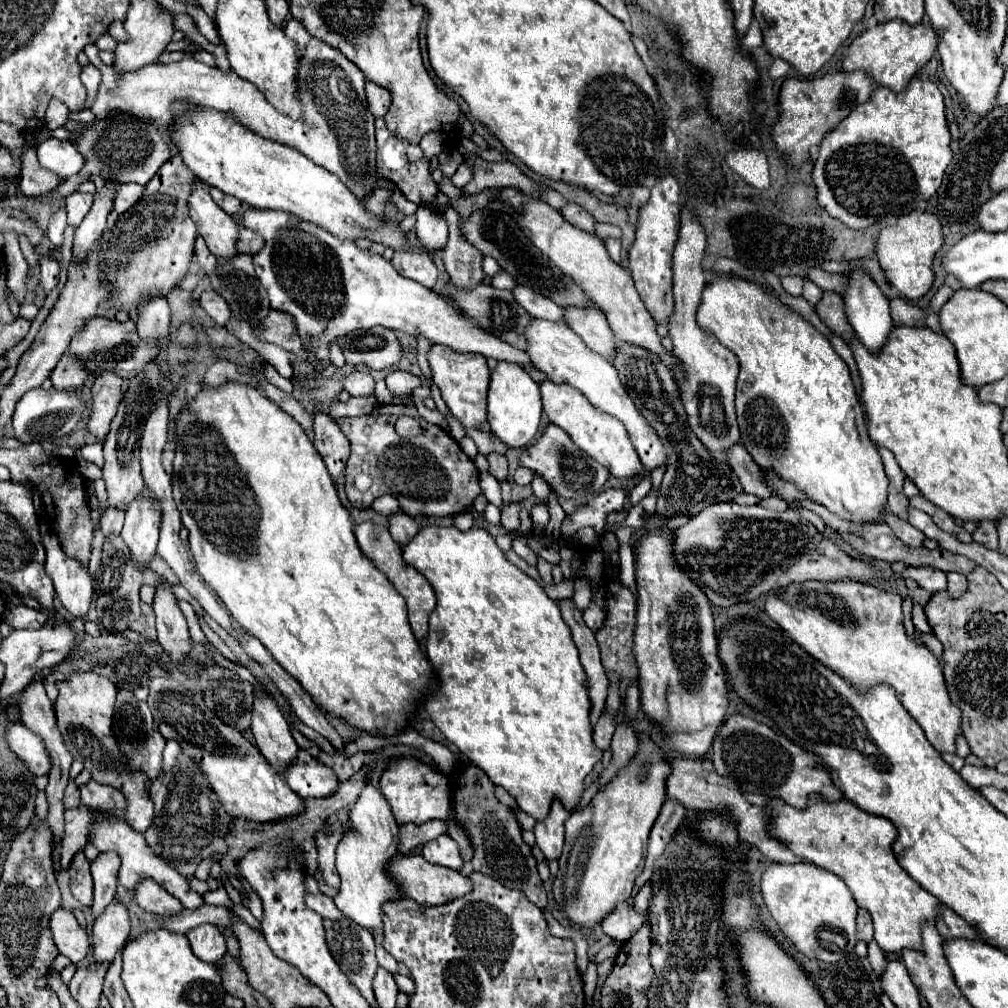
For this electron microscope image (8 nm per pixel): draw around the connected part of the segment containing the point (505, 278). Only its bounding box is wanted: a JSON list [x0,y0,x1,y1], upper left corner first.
[491,270,515,290]

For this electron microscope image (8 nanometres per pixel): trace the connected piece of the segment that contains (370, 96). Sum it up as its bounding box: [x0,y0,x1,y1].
[365,80,391,118]

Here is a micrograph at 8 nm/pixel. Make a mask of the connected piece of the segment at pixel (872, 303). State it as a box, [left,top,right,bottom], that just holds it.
[843,272,893,352]

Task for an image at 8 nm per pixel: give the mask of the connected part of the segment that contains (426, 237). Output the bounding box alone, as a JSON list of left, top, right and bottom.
[415,206,447,254]

